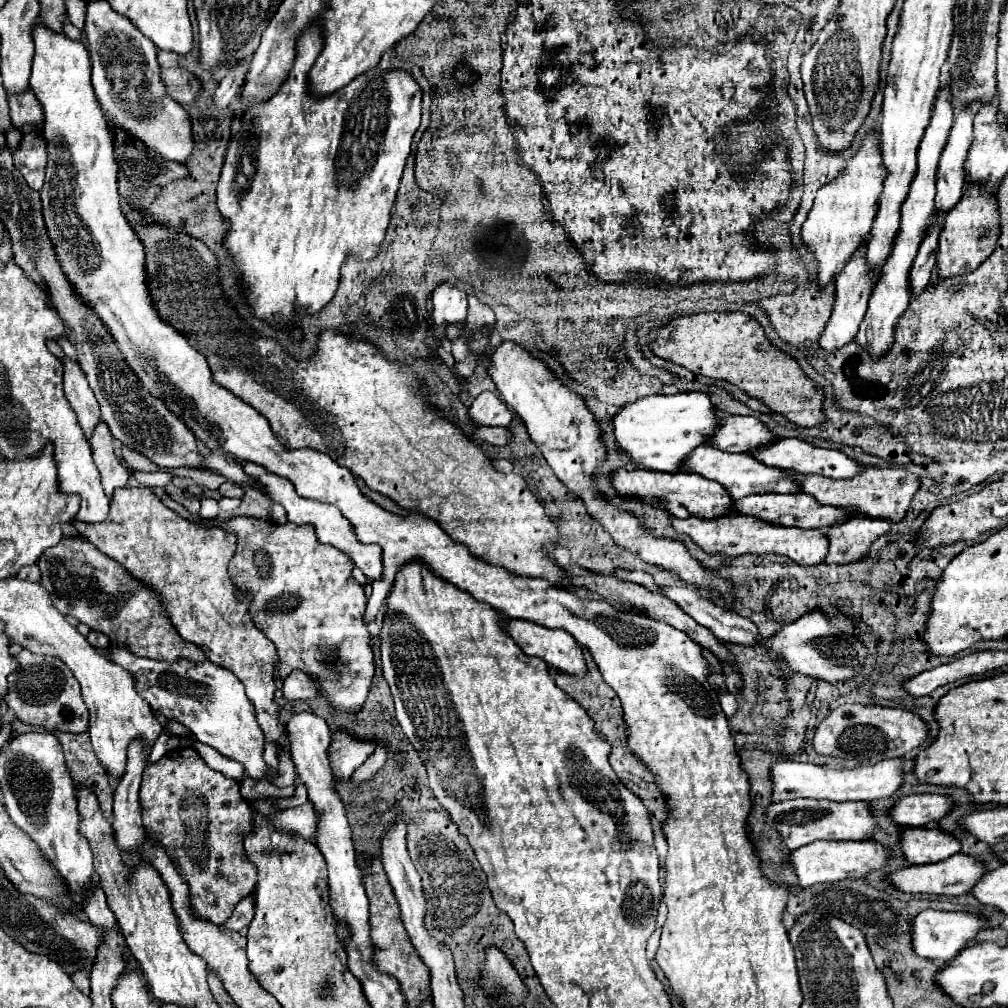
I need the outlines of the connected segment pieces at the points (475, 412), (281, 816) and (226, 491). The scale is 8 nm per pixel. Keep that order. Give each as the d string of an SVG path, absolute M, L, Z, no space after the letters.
M482 393L472 401L472 405L468 409L468 419L472 425L484 425L484 427L502 425L502 427L506 427L512 421L512 411L494 393Z
M310 801L294 809L284 809L276 815L276 827L280 827L280 831L294 831L300 837L304 835L304 839L314 839L316 823L318 817Z
M226 481L218 491L220 491L222 497L238 497L238 499L244 497L244 489L240 485L232 483L232 481Z

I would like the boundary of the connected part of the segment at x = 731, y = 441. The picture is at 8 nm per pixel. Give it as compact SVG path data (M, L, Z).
M730 415L720 419L716 435L712 435L712 447L728 453L744 453L768 445L774 439L776 437L756 417Z

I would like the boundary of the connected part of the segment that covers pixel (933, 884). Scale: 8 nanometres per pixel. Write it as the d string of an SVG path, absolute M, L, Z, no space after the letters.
M956 853L944 861L936 861L936 863L924 863L924 865L910 865L904 867L896 873L890 873L886 877L886 881L902 891L902 893L930 893L930 895L964 895L966 891L970 891L976 883L976 879L980 879L980 875L984 875L984 867L978 859L964 855L964 853Z

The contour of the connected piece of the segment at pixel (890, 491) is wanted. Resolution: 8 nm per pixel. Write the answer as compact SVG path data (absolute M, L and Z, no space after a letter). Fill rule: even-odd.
M888 467L888 469L864 469L860 475L852 479L828 479L824 475L800 475L794 473L790 479L800 487L802 493L812 495L822 505L832 505L840 509L852 509L852 513L862 513L874 519L888 519L898 523L904 519L904 513L910 507L914 493L920 489L920 481L904 467Z

